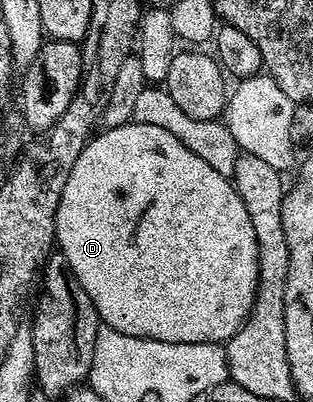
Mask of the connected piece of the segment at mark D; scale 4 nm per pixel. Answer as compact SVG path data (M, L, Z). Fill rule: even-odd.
M129 122L120 127L100 130L94 137L88 139L85 149L81 149L81 157L73 161L69 181L65 181L65 193L61 193L61 201L57 205L55 241L81 289L93 303L100 324L117 329L117 333L125 333L129 337L166 343L223 345L235 336L237 329L247 320L247 314L251 311L255 300L255 289L259 280L257 237L253 234L253 221L249 221L245 201L241 201L234 182L228 176L217 173L217 169L201 161L197 153L185 149L185 145L181 145L181 141L173 137L173 133L165 133L165 129L160 129L157 125Z

